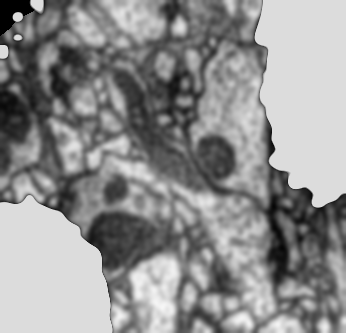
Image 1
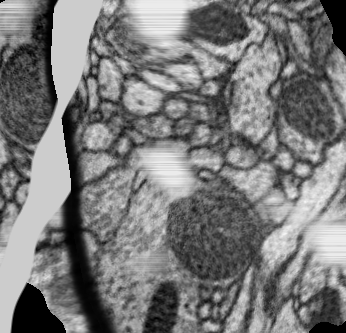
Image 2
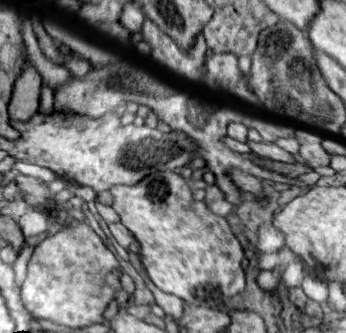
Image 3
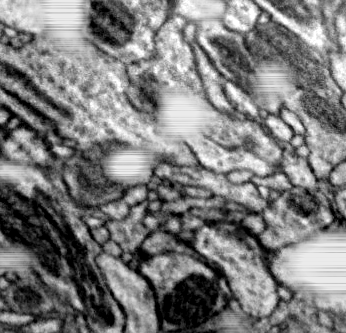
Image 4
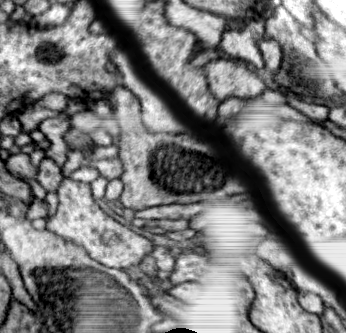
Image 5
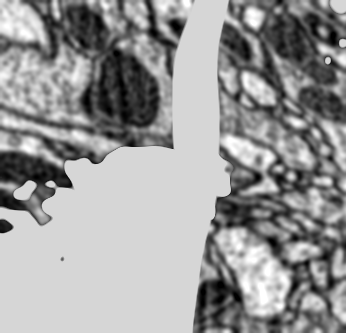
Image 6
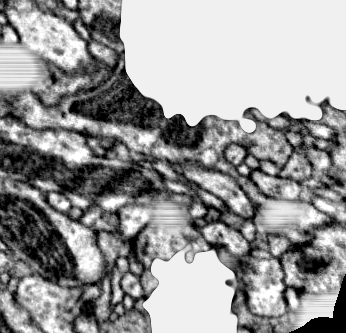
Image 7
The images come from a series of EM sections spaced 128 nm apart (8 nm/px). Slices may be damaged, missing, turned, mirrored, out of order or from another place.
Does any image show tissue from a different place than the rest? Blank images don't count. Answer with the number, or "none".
none

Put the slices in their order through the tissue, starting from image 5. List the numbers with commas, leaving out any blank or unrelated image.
5, 1, 3, 7, 6, 4, 2

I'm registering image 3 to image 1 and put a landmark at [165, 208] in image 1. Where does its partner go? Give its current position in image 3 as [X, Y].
[166, 105]

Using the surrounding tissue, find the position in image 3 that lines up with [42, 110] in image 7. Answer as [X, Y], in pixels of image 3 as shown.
[57, 101]

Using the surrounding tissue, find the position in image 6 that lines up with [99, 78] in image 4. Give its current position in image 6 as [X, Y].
[77, 78]

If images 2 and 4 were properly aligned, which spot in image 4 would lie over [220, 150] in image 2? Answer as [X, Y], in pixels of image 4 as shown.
[176, 206]

